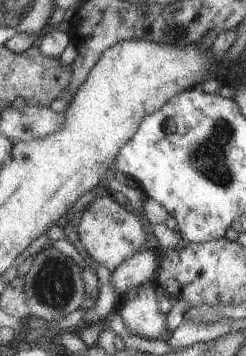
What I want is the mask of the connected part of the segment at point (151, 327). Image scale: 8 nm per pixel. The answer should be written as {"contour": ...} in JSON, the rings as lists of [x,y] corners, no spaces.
{"contour":[[[153,281],[143,282],[138,285],[137,293],[128,300],[122,300],[122,306],[119,315],[127,329],[132,333],[139,333],[143,338],[152,340],[168,340],[171,334],[165,333],[165,314],[157,308],[157,291]]]}

